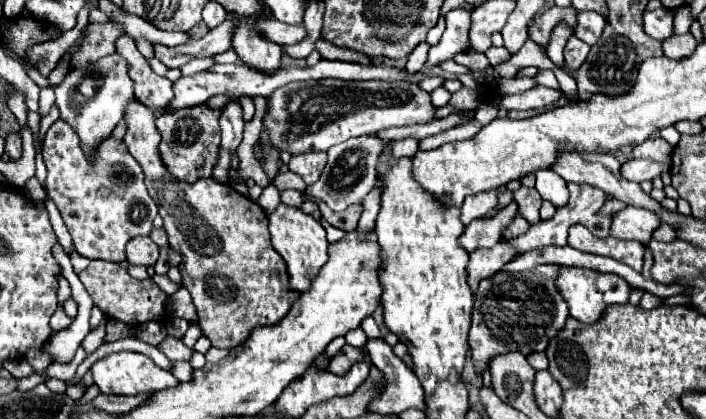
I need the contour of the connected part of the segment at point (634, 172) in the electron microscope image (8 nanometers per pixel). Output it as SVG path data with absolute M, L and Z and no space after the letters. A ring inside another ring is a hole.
M631 158L625 164L621 164L621 176L625 180L637 182L637 184L641 184L643 180L653 180L665 170L669 170L669 164L661 164L661 162L655 162L655 160Z

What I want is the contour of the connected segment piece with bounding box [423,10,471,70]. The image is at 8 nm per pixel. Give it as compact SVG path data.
M453 10L445 16L447 28L443 32L443 38L437 46L429 50L429 58L423 66L423 70L433 70L439 68L441 62L455 58L461 52L471 50L471 14L467 10Z

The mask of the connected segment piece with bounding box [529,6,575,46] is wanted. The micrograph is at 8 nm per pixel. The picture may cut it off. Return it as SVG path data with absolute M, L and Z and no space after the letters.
M553 6L551 10L545 10L541 12L529 26L529 38L533 42L543 42L543 46L547 46L549 42L549 34L553 30L553 26L559 22L559 20L565 20L569 22L573 28L575 28L575 8L557 8Z

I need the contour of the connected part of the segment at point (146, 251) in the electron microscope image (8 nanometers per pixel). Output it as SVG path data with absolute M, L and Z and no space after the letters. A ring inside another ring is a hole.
M139 236L127 242L127 262L139 266L153 266L159 258L159 246L149 236Z

